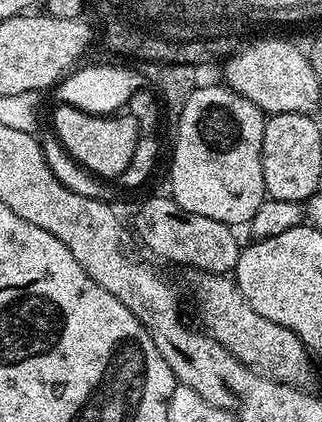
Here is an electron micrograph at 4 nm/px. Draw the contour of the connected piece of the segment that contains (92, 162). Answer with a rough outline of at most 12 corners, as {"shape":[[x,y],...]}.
{"shape":[[61,105],[52,130],[106,181],[131,165],[137,122]]}

